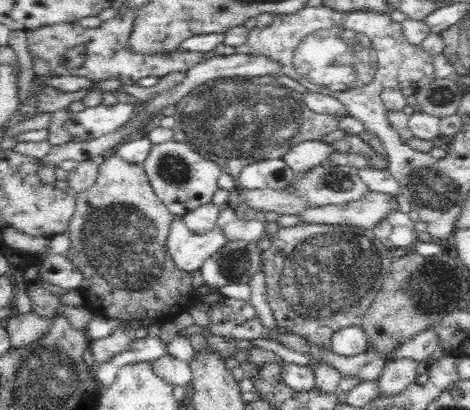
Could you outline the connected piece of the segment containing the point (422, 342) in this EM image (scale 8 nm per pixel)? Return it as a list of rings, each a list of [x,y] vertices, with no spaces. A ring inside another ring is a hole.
[[[427,329],[415,335],[412,339],[403,343],[397,351],[393,351],[391,355],[383,356],[386,363],[399,361],[399,359],[410,359],[413,363],[417,363],[425,368],[428,365],[430,358],[438,348],[437,334]]]

